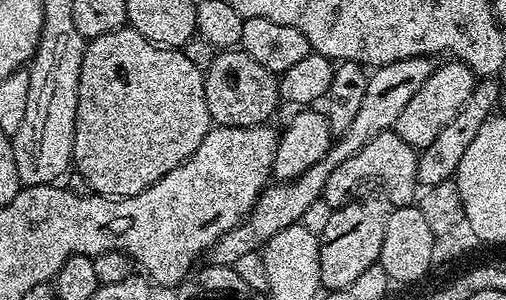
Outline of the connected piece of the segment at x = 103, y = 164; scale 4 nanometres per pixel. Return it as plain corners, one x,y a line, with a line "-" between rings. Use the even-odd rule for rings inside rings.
130,27
106,31
106,35
98,35
91,38
84,46
84,58
82,59
82,71
78,79
78,103
76,104
76,126
74,127
74,147
72,148
72,160
74,169
84,176
84,181
89,185
93,194
101,197
129,197
138,195
146,191
162,175
174,171
182,162
194,155
198,151
198,143
206,139
208,130
213,128
214,122
210,111
206,107
206,91
204,90
204,75
201,69
194,67
190,59
180,49
170,49
163,45
155,45
153,41
148,41
138,31

